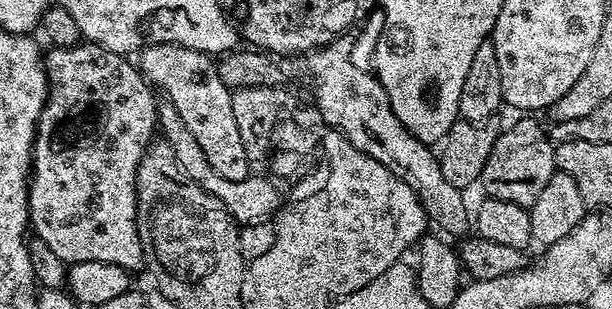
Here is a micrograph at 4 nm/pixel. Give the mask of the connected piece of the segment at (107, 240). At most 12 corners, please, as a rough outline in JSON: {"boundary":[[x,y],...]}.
{"boundary":[[50,48],[32,232],[142,268],[158,98],[128,56]]}

